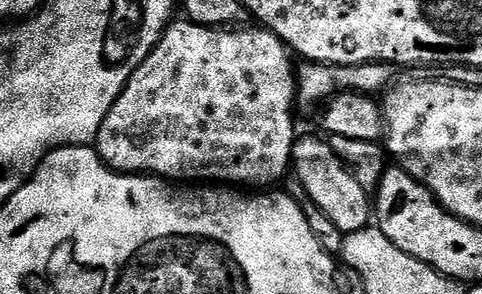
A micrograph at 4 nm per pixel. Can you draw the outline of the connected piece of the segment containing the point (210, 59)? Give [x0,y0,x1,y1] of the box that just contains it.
[94,19,298,187]

